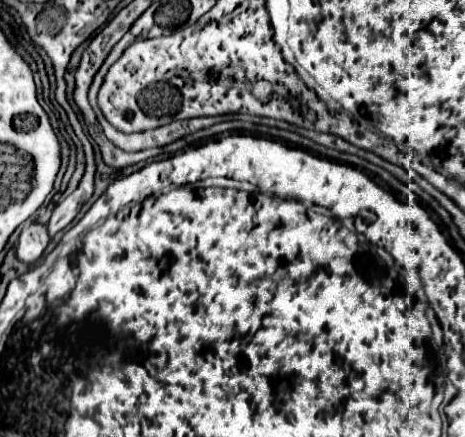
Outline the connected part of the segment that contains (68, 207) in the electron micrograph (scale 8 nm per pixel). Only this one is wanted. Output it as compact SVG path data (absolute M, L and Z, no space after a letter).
M91 164L91 180L81 180L77 190L73 194L69 194L63 202L57 204L57 208L49 220L51 236L61 232L65 226L69 226L75 220L75 216L79 214L81 206L93 196L93 180L95 180L95 164Z

